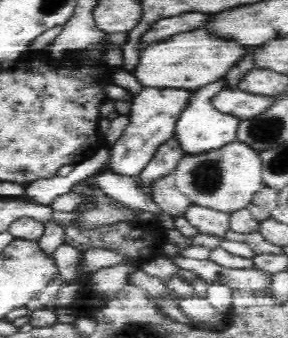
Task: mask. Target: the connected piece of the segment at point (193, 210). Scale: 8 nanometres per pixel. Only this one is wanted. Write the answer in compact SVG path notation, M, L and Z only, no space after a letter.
M190 204L184 218L200 232L221 238L230 230L230 213Z

